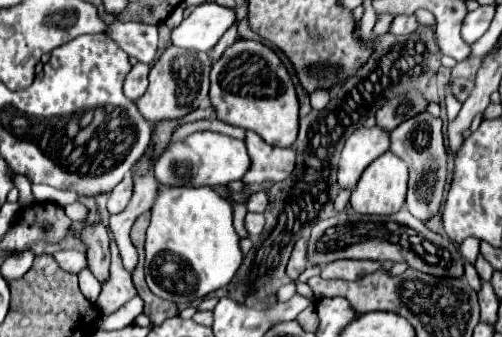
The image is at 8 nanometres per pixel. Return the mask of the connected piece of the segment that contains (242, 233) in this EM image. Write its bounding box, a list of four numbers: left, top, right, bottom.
[232,204,250,238]

